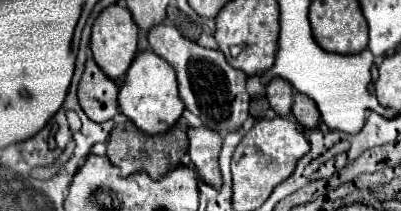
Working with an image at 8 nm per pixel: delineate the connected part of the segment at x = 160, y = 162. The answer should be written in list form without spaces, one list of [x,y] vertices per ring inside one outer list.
[[[179,118],[179,122],[165,134],[157,134],[157,136],[149,136],[145,132],[141,132],[139,128],[135,128],[133,122],[125,122],[119,124],[111,130],[109,142],[107,142],[107,158],[121,170],[123,176],[129,176],[133,172],[147,172],[153,180],[163,178],[165,174],[169,174],[171,170],[175,170],[181,164],[183,154],[189,150],[189,140],[187,140],[187,120]]]

